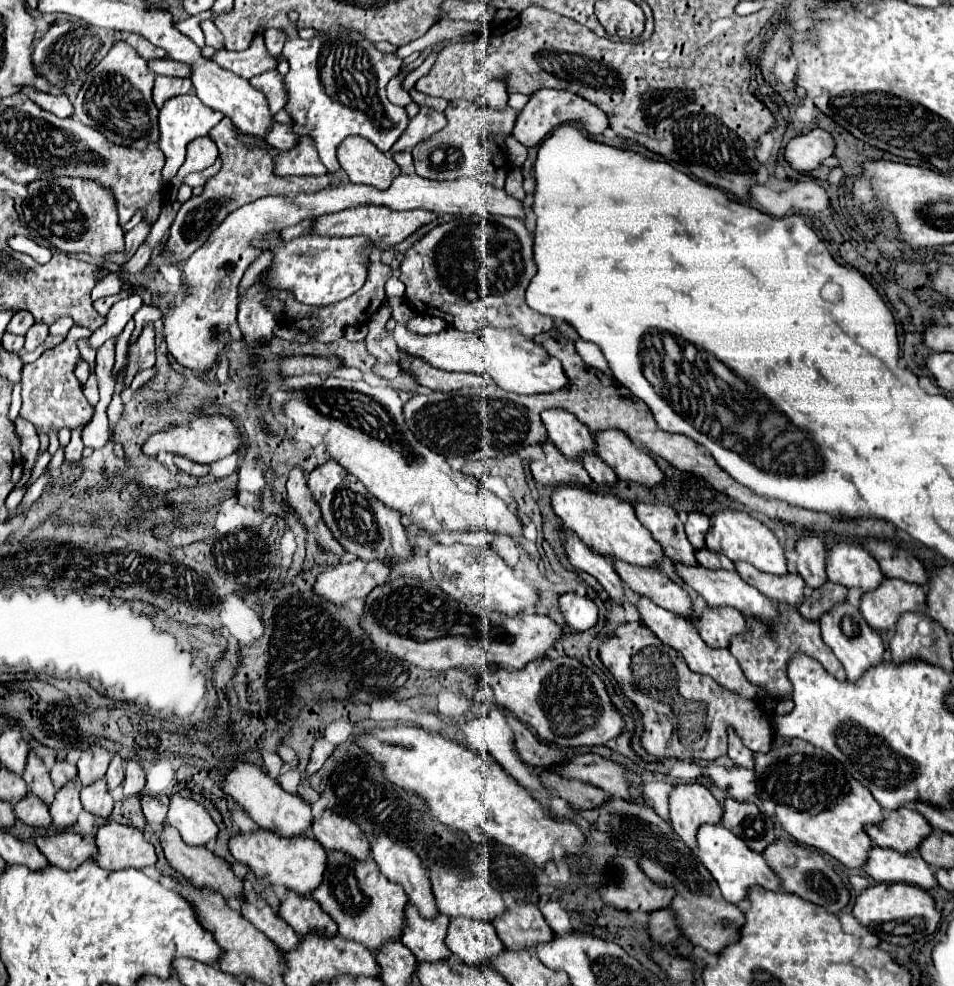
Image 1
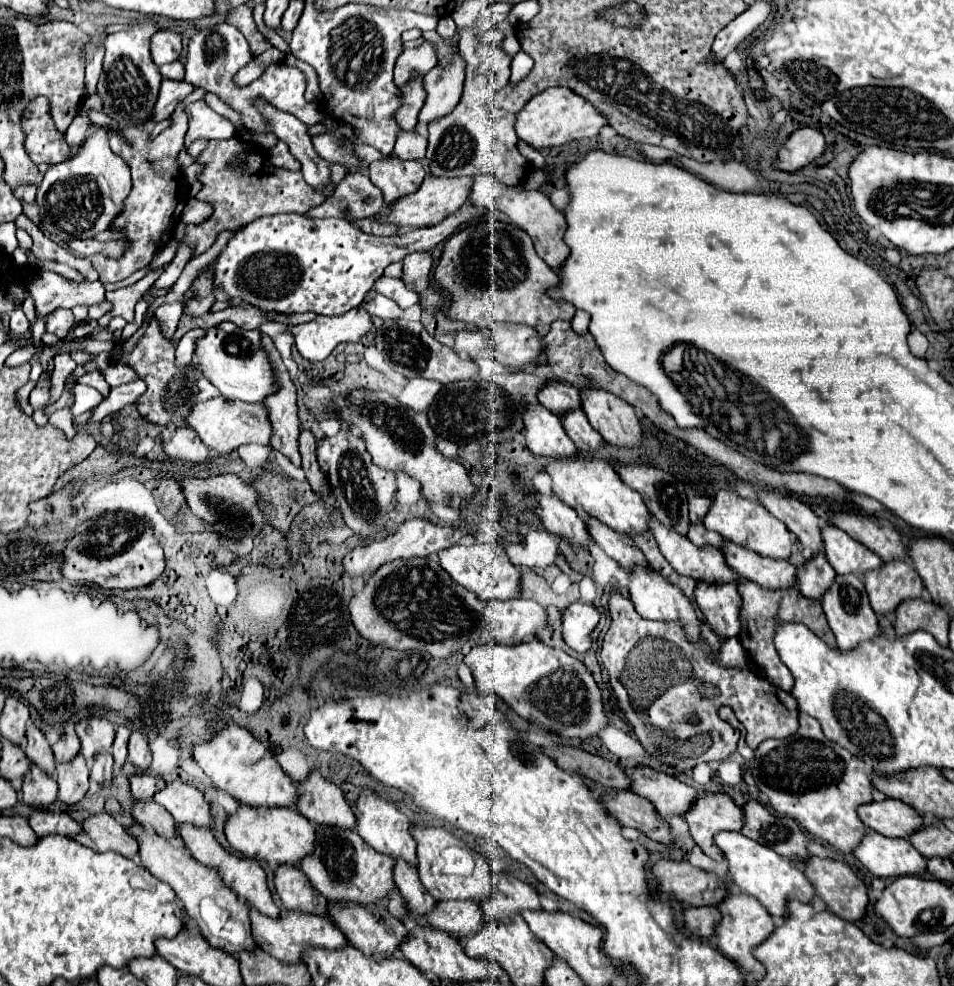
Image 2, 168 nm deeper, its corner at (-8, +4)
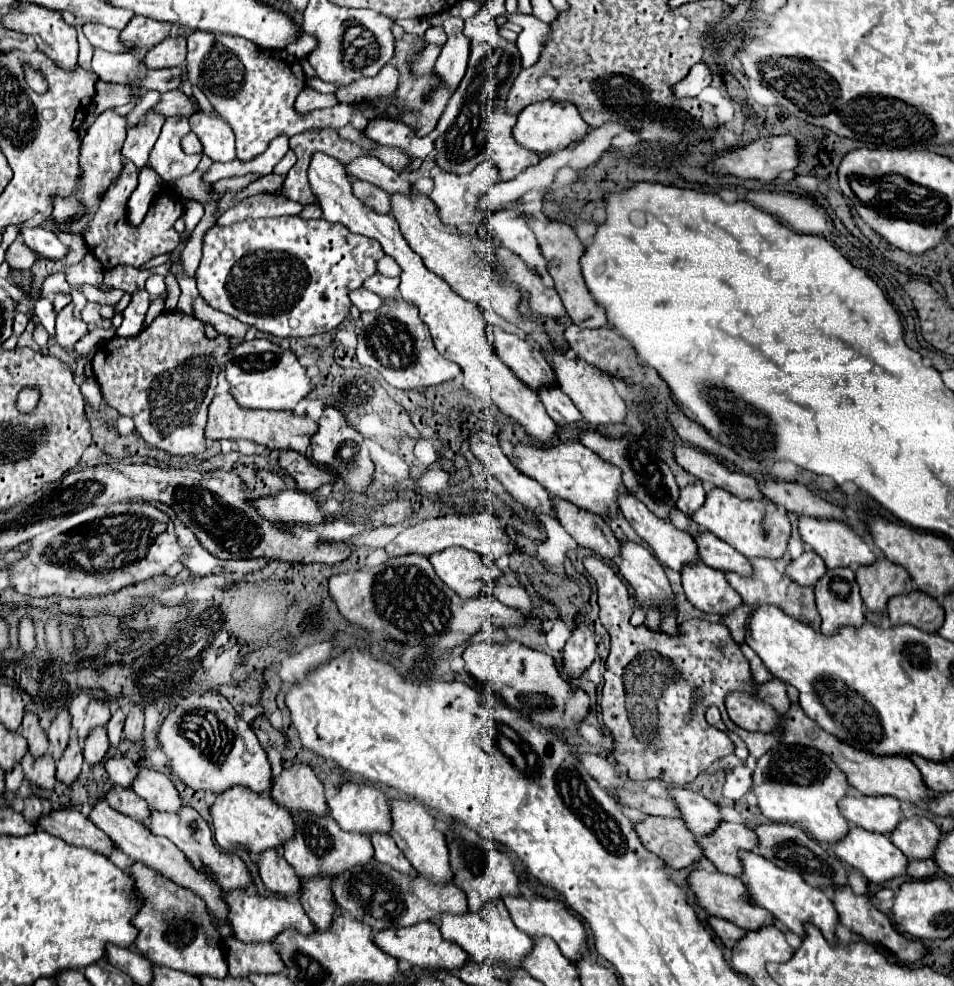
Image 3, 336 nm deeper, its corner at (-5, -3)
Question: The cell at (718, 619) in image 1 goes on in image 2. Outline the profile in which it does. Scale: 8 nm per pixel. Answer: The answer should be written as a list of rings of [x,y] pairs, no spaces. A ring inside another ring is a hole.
[[[699,581],[695,589],[695,599],[705,615],[705,621],[719,637],[735,637],[741,629],[741,597],[735,583],[709,585]]]

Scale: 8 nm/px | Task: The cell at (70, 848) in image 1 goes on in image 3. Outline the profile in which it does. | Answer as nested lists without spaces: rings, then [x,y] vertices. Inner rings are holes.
[[[28,796],[28,798],[24,798],[24,818],[30,822],[30,824],[34,824],[36,826],[36,822],[34,820],[38,820],[38,816],[40,814],[48,814],[52,810],[52,806],[50,806],[50,802],[46,800],[46,798],[38,798],[38,796]]]

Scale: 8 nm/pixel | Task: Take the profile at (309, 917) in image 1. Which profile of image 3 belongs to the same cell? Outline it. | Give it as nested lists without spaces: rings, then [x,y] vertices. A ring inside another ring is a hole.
[[[266,850],[258,854],[258,872],[268,890],[274,894],[292,898],[300,894],[300,878],[296,876],[294,868],[286,864],[284,856],[278,850]]]

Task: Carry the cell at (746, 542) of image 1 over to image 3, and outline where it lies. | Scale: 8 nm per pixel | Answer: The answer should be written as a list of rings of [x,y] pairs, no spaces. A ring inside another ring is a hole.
[[[712,488],[706,494],[706,502],[702,504],[702,508],[698,508],[698,512],[694,512],[692,520],[702,530],[708,530],[716,534],[720,540],[728,542],[746,558],[782,558],[790,538],[790,520],[780,506],[776,506],[770,500],[740,500],[738,496],[722,488]]]

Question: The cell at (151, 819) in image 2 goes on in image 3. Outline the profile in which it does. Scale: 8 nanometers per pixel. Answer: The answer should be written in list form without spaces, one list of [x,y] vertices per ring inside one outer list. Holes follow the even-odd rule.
[[[116,784],[110,788],[110,792],[106,794],[106,802],[126,814],[126,816],[132,816],[134,820],[140,820],[146,824],[146,820],[150,818],[150,808],[146,804],[146,800],[142,800],[134,790],[128,790],[128,788],[118,788]]]

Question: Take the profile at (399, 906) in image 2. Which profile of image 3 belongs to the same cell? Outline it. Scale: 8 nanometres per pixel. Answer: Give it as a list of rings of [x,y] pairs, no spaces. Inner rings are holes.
[[[370,860],[370,864],[364,866],[358,864],[358,868],[342,872],[342,876],[334,876],[332,894],[342,912],[362,924],[368,924],[376,932],[382,928],[410,926],[424,920],[438,922],[442,912],[464,914],[468,910],[466,894],[454,884],[426,884],[422,874],[402,876],[400,872],[394,872],[394,868],[378,864],[376,860]]]

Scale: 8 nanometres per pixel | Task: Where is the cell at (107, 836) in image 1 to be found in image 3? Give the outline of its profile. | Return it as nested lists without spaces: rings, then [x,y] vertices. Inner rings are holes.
[[[74,808],[52,810],[46,816],[42,814],[38,818],[38,826],[72,846],[86,846],[104,856],[108,856],[114,848],[114,842],[90,818],[84,818]]]

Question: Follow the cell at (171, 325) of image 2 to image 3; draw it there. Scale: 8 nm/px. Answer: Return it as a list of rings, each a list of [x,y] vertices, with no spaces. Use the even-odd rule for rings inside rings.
[[[169,275],[165,277],[166,283],[166,308],[176,308],[178,304],[178,298],[180,298],[180,288],[177,280],[174,276]]]

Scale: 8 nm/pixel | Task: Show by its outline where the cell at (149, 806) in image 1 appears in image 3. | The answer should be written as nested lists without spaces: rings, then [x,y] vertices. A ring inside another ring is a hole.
[[[126,756],[108,758],[106,764],[104,764],[104,768],[106,768],[108,778],[114,784],[124,786],[124,788],[130,788],[130,784],[132,784],[130,780],[134,780],[136,778],[136,772],[138,772],[138,766],[130,758],[126,758]]]

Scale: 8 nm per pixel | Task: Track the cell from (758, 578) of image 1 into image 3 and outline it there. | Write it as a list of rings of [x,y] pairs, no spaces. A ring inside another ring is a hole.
[[[698,532],[698,536],[694,536],[694,542],[698,544],[700,560],[710,568],[716,568],[722,572],[738,572],[742,576],[752,574],[750,560],[742,556],[738,550],[734,550],[730,544],[716,538],[714,534]]]

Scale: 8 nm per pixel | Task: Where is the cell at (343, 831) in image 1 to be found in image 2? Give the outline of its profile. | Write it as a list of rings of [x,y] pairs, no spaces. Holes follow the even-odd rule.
[[[313,771],[303,781],[303,789],[305,793],[301,793],[297,801],[297,809],[303,817],[317,825],[355,829],[357,817],[335,783],[323,779],[319,771]]]

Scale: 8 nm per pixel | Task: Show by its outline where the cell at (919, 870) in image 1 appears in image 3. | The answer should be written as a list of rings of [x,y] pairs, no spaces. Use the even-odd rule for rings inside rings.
[[[852,826],[848,830],[848,834],[836,842],[836,844],[830,844],[830,848],[834,850],[834,854],[848,862],[850,866],[854,866],[856,870],[860,870],[870,882],[876,882],[876,884],[882,884],[886,880],[892,880],[896,876],[902,876],[906,874],[906,864],[908,864],[908,858],[902,856],[902,852],[898,852],[898,848],[894,848],[894,844],[888,840],[888,836],[884,834],[876,834],[876,832],[868,832],[864,828],[858,828],[858,826]]]

